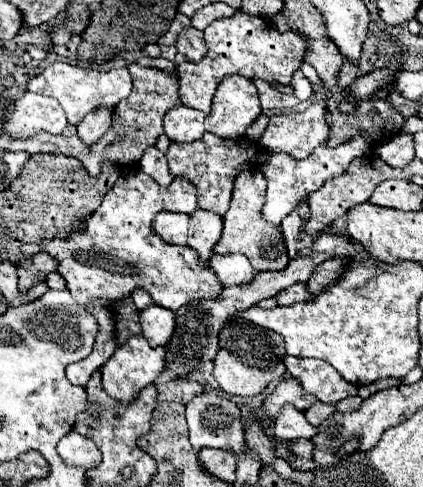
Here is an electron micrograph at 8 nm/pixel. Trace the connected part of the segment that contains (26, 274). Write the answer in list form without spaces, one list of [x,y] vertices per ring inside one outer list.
[[[45,252],[37,254],[33,260],[23,260],[23,264],[19,264],[19,270],[17,270],[19,292],[23,292],[23,294],[29,292],[29,288],[43,282],[45,276],[49,272],[53,272],[55,268],[57,268],[57,262],[51,256],[47,256]]]

